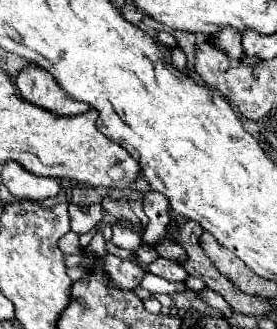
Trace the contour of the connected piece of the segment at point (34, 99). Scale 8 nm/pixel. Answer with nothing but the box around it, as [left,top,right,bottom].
[17,65,89,115]

